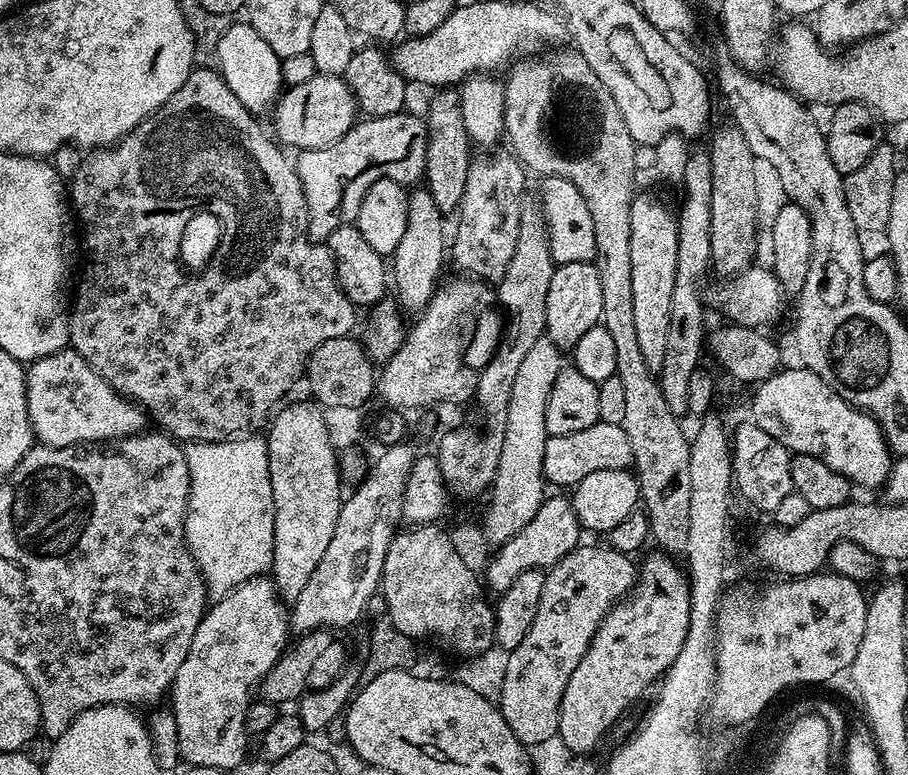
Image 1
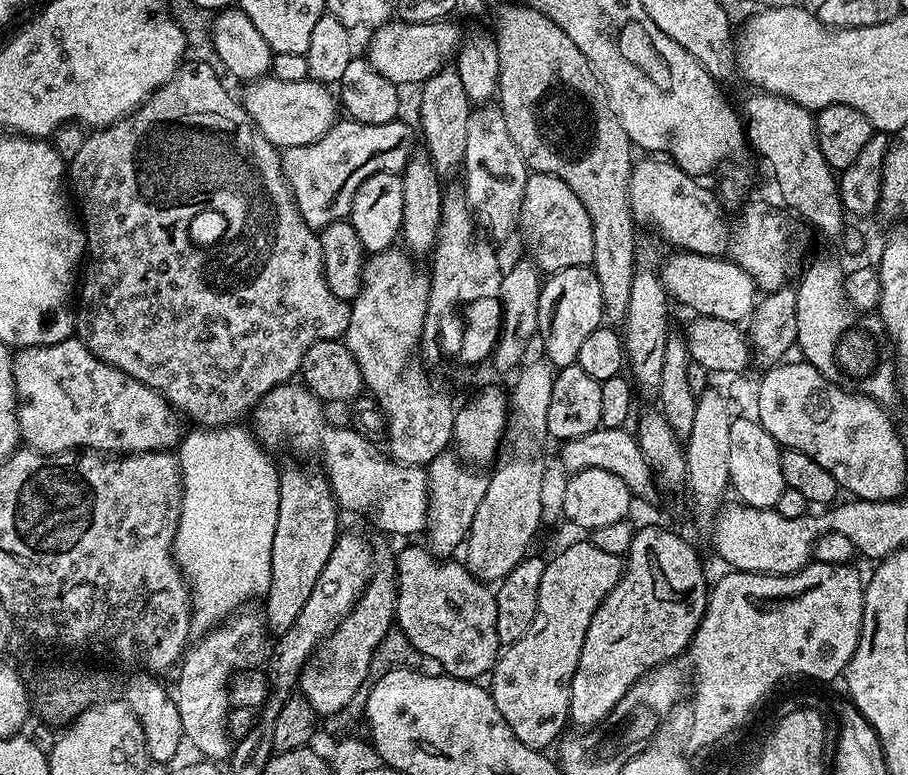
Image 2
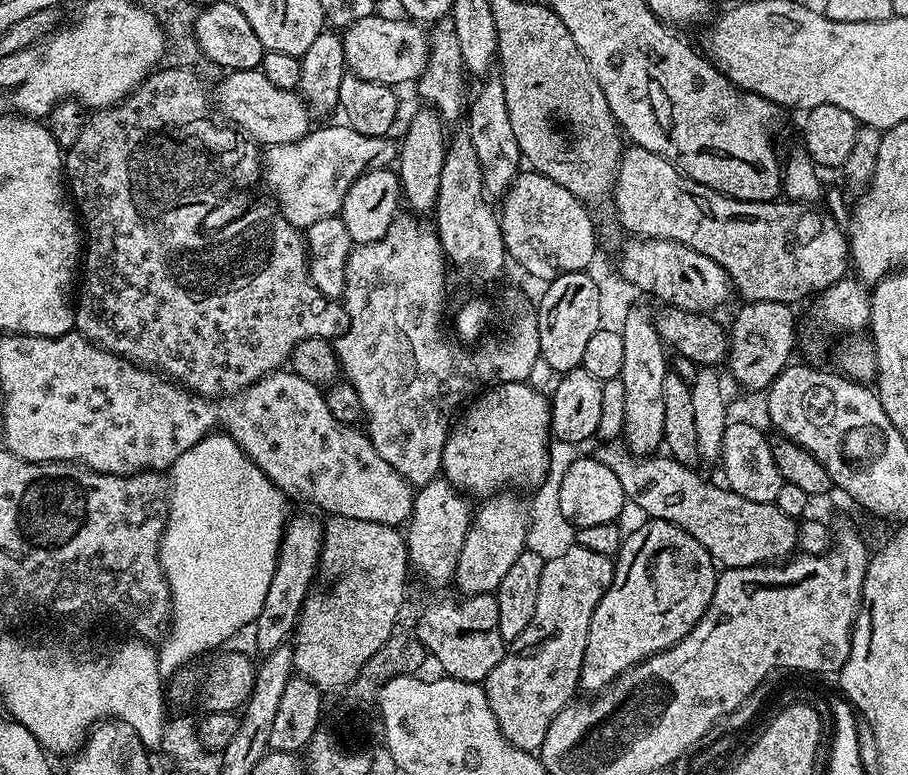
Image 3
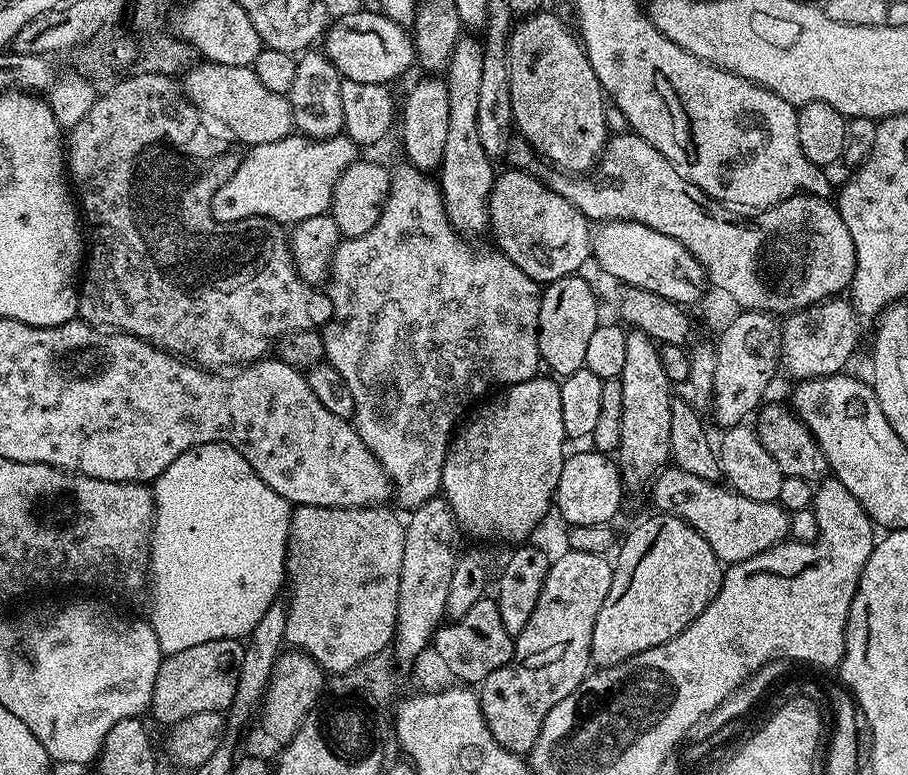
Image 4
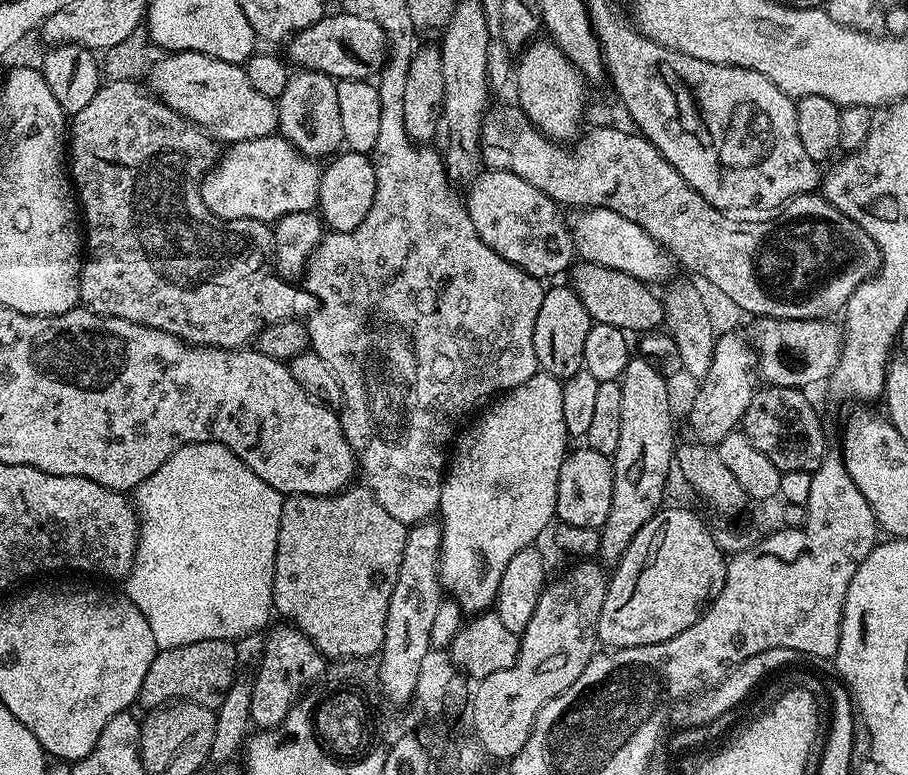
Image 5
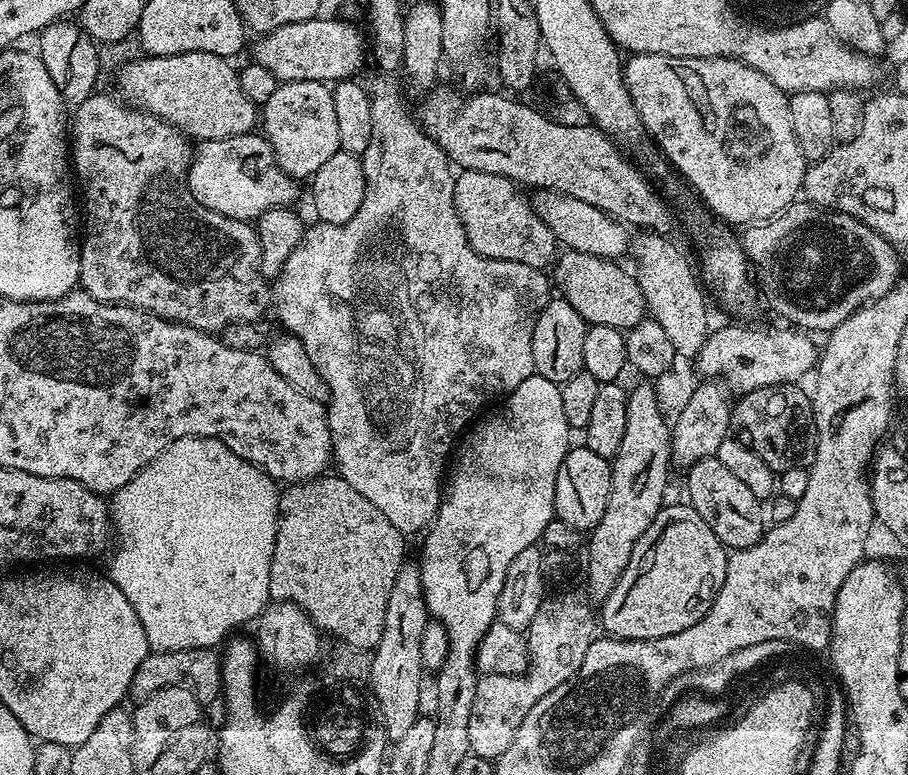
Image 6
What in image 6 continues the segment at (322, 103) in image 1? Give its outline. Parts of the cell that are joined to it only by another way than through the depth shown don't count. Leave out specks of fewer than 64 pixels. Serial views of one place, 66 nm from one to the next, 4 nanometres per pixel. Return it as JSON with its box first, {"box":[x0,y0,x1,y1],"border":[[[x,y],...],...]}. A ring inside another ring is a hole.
{"box":[114,53,258,141],"border":[[[180,53],[173,56],[144,54],[140,59],[122,65],[120,71],[115,73],[114,80],[120,87],[119,95],[124,103],[134,108],[143,108],[144,111],[162,118],[193,141],[221,140],[251,132],[258,124],[258,106],[250,98],[246,98],[246,94],[242,94],[240,73],[228,64],[231,63],[225,57],[214,53]]]}

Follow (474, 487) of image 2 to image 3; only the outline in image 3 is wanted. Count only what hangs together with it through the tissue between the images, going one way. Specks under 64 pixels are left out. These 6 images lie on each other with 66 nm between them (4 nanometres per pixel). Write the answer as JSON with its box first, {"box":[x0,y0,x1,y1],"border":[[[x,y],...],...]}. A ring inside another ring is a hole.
{"box":[406,478,474,588],"border":[[[445,478],[419,485],[418,491],[413,495],[412,514],[406,521],[408,563],[413,573],[417,572],[426,583],[433,584],[436,588],[453,583],[462,544],[466,541],[468,528],[472,524],[474,508],[468,503],[469,497]]]}

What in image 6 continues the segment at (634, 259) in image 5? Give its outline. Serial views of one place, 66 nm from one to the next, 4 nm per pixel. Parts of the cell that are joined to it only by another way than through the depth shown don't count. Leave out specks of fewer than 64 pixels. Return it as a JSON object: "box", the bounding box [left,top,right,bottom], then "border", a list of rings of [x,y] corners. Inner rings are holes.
{"box":[530,190,630,261],"border":[[[536,190],[530,196],[532,208],[550,226],[557,241],[565,249],[582,254],[594,254],[607,260],[619,261],[620,255],[627,253],[630,248],[629,229],[619,220],[613,220],[607,212],[598,210],[598,206],[590,206],[590,202],[582,202],[578,198],[570,198],[570,194]]]}

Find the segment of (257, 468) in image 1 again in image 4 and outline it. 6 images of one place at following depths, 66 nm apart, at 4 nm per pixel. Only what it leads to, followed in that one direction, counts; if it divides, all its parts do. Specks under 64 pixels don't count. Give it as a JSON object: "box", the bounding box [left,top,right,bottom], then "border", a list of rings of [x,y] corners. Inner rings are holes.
{"box":[150,444,293,656],"border":[[[203,444],[186,450],[154,481],[156,524],[152,527],[150,623],[158,634],[164,656],[190,650],[202,642],[240,640],[251,636],[262,614],[277,603],[280,587],[286,584],[289,532],[293,509],[282,494],[274,494],[262,478],[227,444]]]}

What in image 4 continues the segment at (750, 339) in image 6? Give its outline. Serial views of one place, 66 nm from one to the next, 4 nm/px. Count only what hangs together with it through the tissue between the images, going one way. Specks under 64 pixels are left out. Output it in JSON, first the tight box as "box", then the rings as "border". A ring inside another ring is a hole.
{"box":[780,298,860,381],"border":[[[844,298],[824,300],[821,304],[811,304],[809,308],[803,308],[801,312],[793,312],[783,321],[780,329],[780,361],[783,371],[796,376],[797,381],[813,380],[819,376],[835,376],[843,373],[848,364],[848,359],[856,352],[860,328],[860,318],[855,308]]]}

